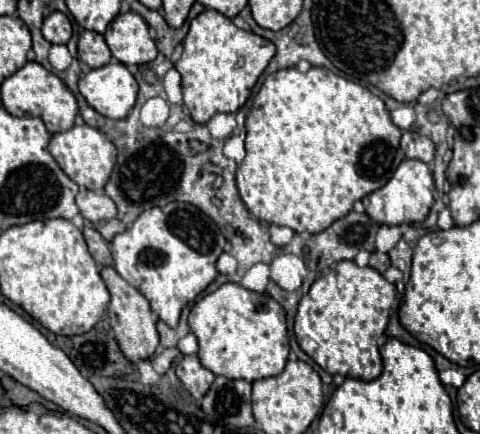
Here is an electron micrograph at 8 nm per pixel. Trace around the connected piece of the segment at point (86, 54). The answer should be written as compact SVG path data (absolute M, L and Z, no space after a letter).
M85 30L79 38L79 60L89 68L99 68L111 62L111 50L101 34Z

